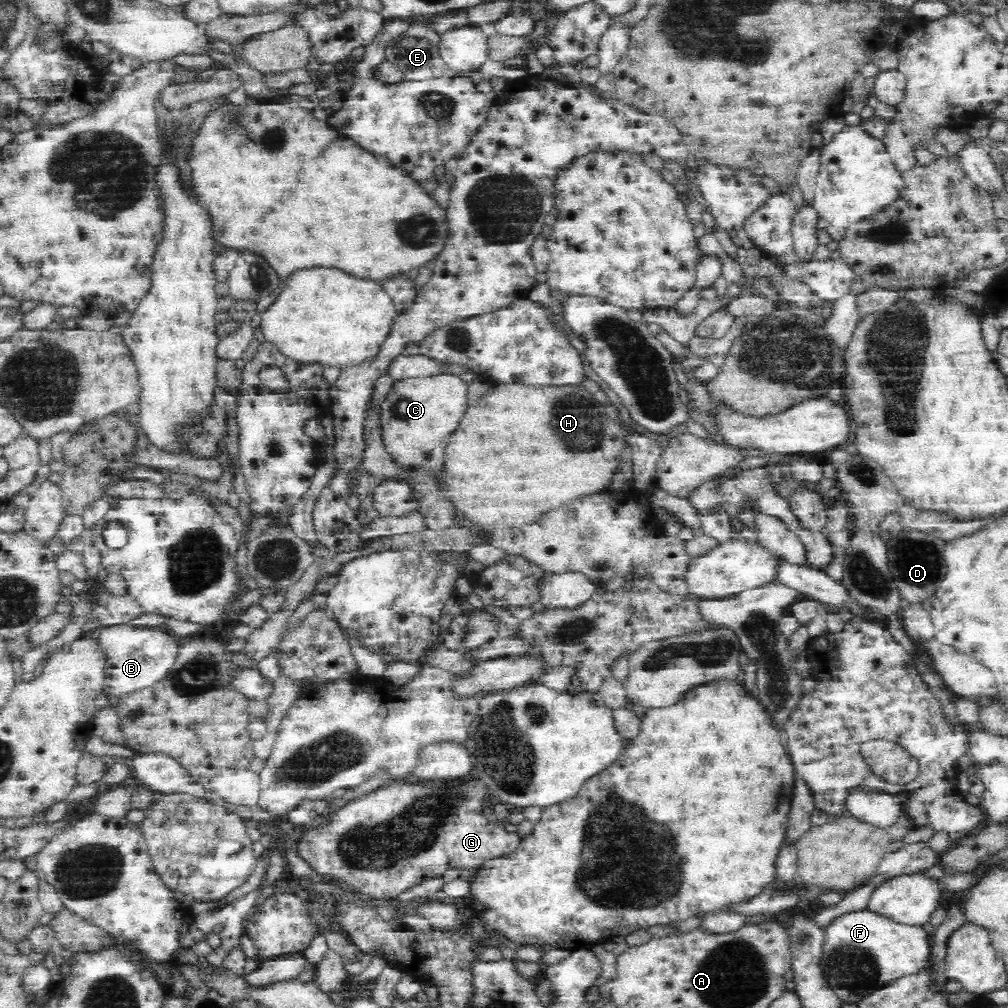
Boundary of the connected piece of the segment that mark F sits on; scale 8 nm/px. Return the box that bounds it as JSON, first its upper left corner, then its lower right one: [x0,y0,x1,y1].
[822,910,931,1002]

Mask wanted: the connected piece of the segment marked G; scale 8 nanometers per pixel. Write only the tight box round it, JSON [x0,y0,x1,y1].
[297,776,522,904]

